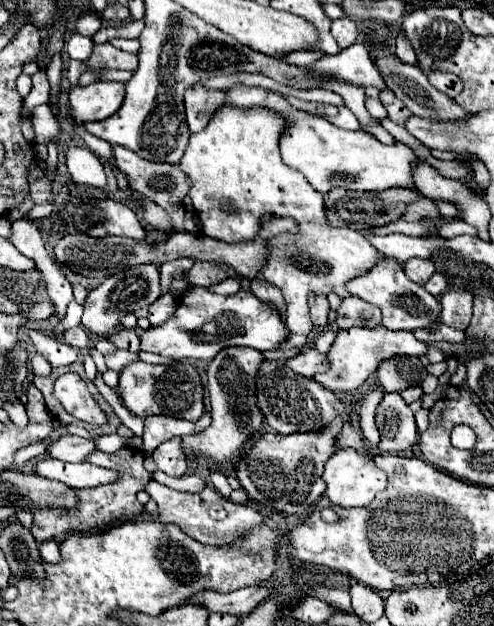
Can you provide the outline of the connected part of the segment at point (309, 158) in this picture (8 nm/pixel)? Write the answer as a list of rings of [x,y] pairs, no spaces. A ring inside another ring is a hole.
[[[233,85],[225,91],[227,103],[239,109],[251,109],[251,107],[263,107],[275,113],[281,113],[287,121],[285,129],[281,131],[281,159],[291,169],[303,173],[307,183],[327,195],[331,189],[351,189],[351,191],[383,191],[389,187],[415,187],[413,185],[413,163],[417,161],[417,155],[401,143],[395,145],[383,145],[367,131],[347,131],[339,129],[333,123],[329,123],[323,117],[313,117],[309,113],[303,113],[287,103],[287,99],[275,91],[263,89],[263,87],[247,87],[247,85]]]

